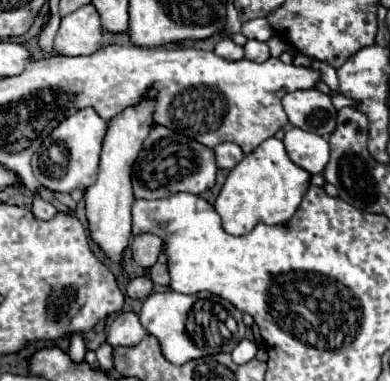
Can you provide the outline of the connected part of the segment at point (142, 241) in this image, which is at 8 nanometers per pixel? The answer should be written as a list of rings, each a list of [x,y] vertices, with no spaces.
[[[152,233],[134,235],[134,241],[132,241],[134,261],[140,267],[152,267],[156,263],[156,259],[158,259],[160,247],[162,247],[162,239],[158,235],[152,235]]]

